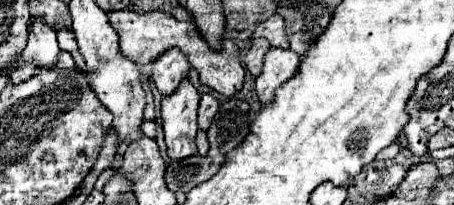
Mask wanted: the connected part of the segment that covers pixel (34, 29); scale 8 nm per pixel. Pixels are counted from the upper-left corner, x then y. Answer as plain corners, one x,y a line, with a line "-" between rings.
33,22
29,26
29,42
25,46
25,54
21,56
21,62
17,62
17,66
33,62
37,68
55,70
59,54
61,48
57,44
55,30
43,22

